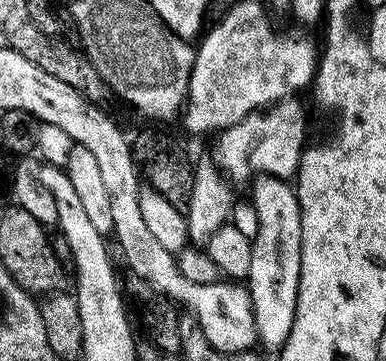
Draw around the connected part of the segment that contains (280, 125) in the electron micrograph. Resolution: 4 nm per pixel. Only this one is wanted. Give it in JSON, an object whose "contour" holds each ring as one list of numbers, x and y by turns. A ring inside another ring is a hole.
{"contour":[[300,98,282,99,272,107,247,116,216,138,215,162,234,184,248,184,254,177,273,175,277,179,292,180,301,165,301,153,307,146,305,140,305,107]]}

